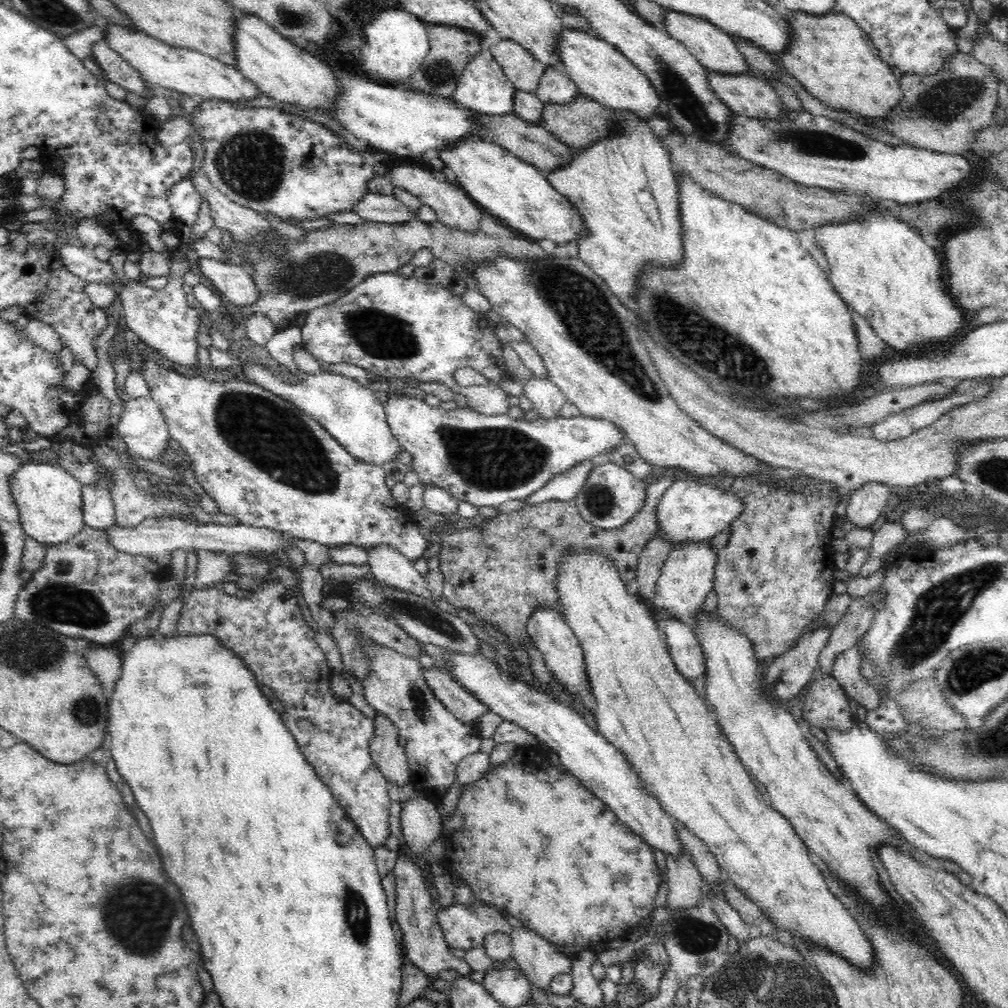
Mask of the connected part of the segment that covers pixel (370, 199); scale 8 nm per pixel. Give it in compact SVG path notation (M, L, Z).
M368 191L365 195L358 204L354 204L352 210L364 221L392 224L417 218L416 214L410 212L392 193L384 195Z

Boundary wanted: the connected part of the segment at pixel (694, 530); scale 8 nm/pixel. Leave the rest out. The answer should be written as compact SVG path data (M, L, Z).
M698 478L677 480L660 496L660 504L656 508L658 534L673 542L674 549L684 542L700 544L728 529L742 510L744 501L730 488L720 489L718 485L704 484Z

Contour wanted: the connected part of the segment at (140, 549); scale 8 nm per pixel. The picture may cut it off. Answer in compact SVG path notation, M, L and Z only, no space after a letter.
M178 517L172 519L146 518L144 522L140 522L134 528L122 528L114 524L103 529L103 531L107 533L108 543L114 546L116 551L148 557L150 561L156 561L160 569L168 569L168 571L171 571L170 560L173 553L179 549L184 551L196 549L216 553L226 552L230 556L238 554L256 555L257 552L261 552L263 557L266 554L276 553L278 550L285 551L288 548L293 548L295 542L292 537L286 537L284 533L270 528L250 526L240 522L232 526L206 524L198 521L184 521L184 519Z

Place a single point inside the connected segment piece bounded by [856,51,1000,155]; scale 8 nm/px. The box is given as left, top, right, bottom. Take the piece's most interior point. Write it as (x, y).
(942, 113)

